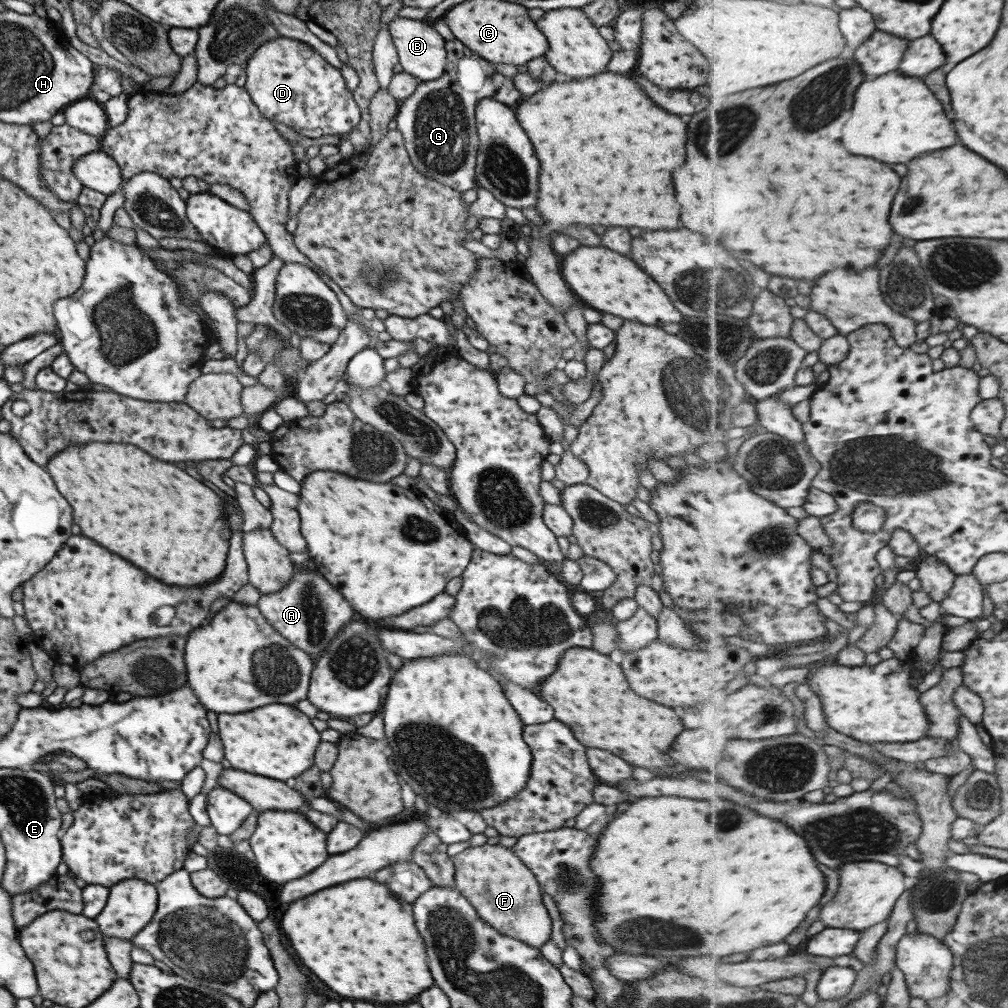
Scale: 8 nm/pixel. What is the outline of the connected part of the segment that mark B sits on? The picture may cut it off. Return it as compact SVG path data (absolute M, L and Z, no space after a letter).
M396 16L388 24L393 47L396 50L397 62L403 68L403 72L417 78L421 83L436 80L443 75L447 64L445 53L445 40L432 25L423 20L413 20Z

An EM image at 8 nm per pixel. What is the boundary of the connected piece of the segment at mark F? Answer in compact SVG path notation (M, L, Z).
M501 844L466 847L450 857L454 866L452 888L464 896L483 919L503 936L513 937L533 948L550 939L551 920L541 901L541 888L534 874Z

